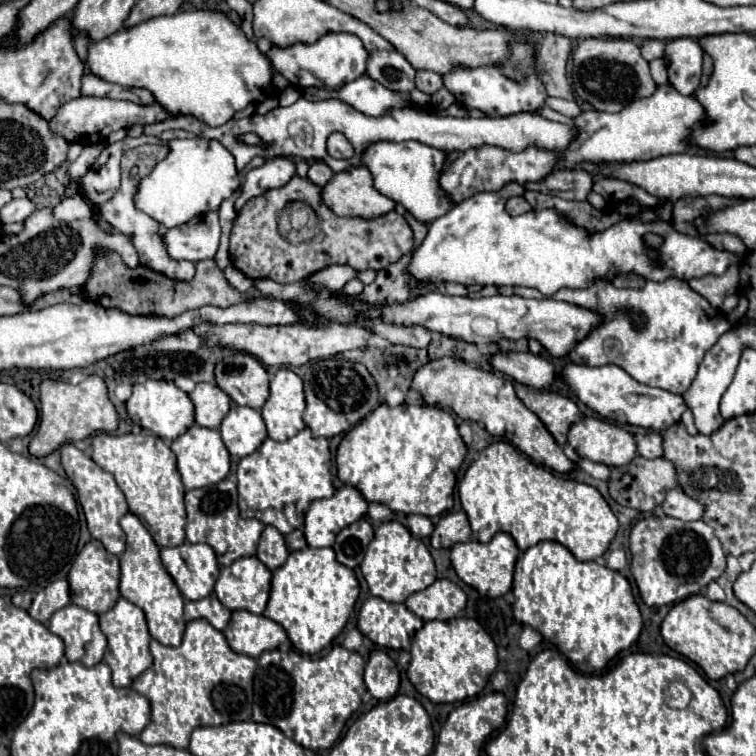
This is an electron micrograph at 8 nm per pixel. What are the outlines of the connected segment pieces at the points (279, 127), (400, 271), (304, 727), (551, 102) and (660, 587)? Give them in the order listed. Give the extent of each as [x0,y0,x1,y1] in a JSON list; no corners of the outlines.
[[145,98,579,172],[363,252,413,302],[253,646,367,750],[545,98,581,118],[629,516,727,606]]

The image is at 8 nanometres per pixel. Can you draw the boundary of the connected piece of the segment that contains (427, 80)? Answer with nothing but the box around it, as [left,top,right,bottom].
[415,70,443,94]

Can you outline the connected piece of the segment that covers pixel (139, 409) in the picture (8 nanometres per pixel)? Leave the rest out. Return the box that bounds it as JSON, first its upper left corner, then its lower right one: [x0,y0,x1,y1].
[127,380,193,440]

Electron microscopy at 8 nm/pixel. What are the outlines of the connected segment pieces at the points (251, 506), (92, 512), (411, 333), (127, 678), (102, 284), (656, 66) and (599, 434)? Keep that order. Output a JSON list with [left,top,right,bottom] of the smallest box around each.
[[237,428,331,534],[61,444,129,554],[363,322,433,348],[99,598,153,688],[83,254,261,318],[649,58,667,86],[567,418,637,466]]

